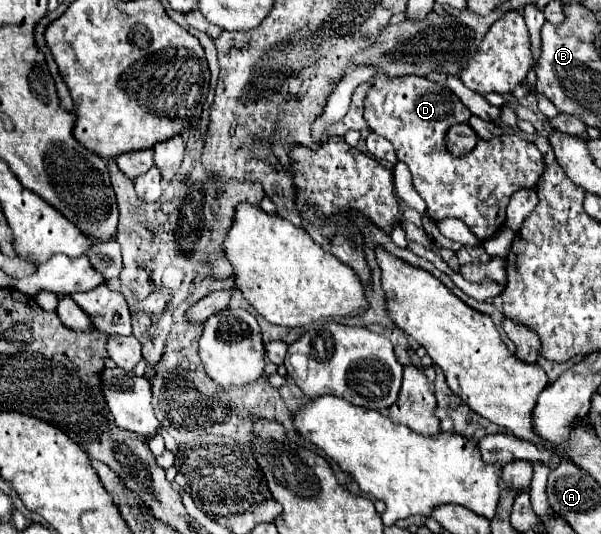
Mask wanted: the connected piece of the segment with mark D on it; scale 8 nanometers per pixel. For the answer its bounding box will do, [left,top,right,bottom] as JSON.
[365,75,545,239]

